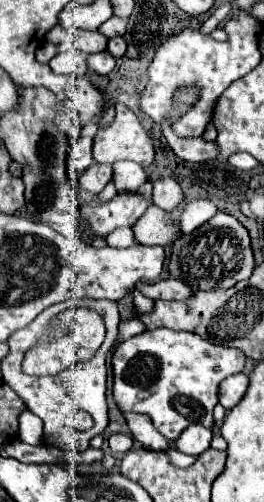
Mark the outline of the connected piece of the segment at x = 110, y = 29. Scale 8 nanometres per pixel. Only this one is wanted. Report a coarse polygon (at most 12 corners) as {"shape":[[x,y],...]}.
{"shape":[[112,17],[98,27],[108,39],[124,35],[126,19]]}

